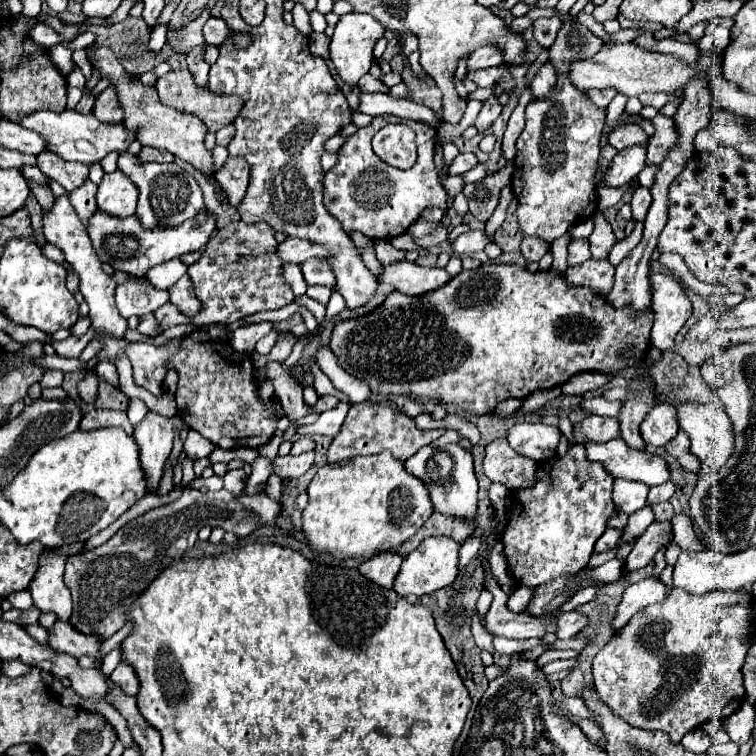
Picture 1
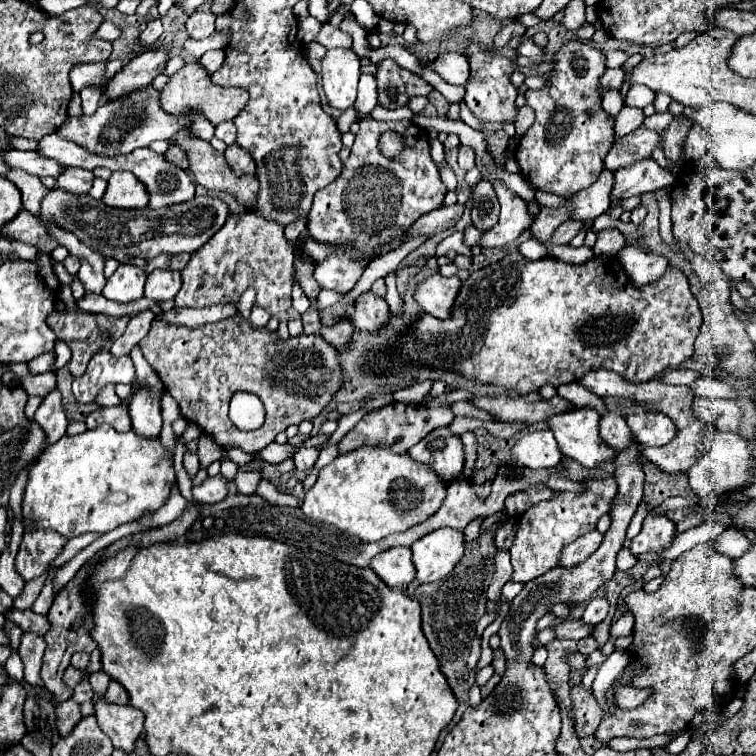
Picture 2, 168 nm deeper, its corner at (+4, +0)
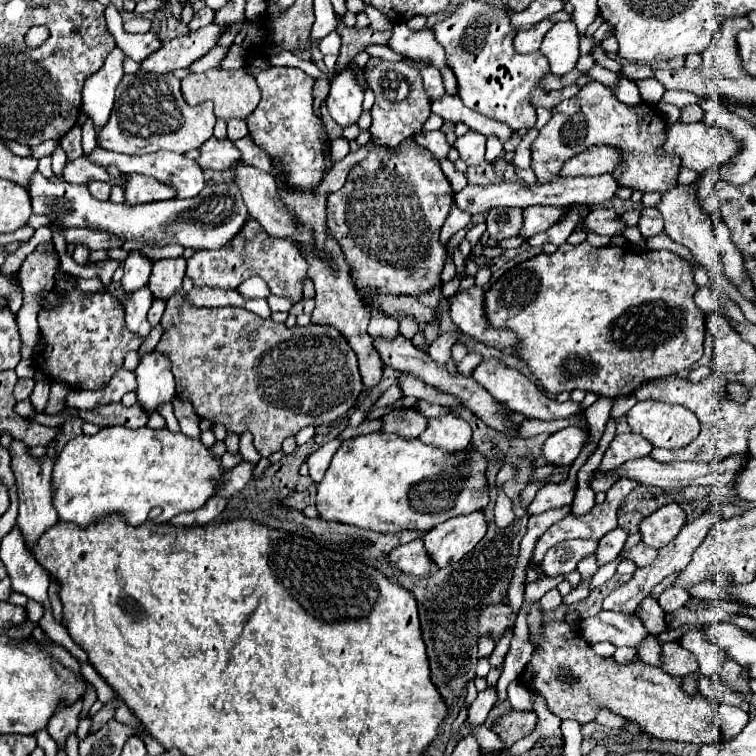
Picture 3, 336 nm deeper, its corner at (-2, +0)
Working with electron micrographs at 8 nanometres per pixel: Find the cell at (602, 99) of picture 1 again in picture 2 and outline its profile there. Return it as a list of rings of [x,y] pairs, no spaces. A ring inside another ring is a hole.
[[[606,69],[604,75],[600,77],[600,89],[606,93],[610,89],[620,89],[622,87],[622,77],[624,77],[624,71],[622,69]]]

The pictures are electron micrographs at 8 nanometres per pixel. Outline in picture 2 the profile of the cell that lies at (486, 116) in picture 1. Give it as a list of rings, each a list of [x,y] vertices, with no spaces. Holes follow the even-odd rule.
[[[468,45],[468,55],[470,55],[470,71],[472,71],[470,85],[466,85],[466,95],[464,95],[468,109],[482,123],[514,121],[516,111],[518,111],[514,105],[518,89],[510,83],[510,73],[514,71],[512,63],[502,55],[496,55],[492,51],[484,51],[480,45]]]

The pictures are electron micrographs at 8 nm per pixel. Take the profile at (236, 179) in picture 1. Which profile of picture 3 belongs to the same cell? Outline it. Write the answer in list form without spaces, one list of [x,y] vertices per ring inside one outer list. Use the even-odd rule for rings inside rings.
[[[250,135],[240,141],[234,141],[234,145],[242,151],[244,165],[250,165],[250,167],[256,167],[262,171],[272,171],[272,157],[262,147],[258,147]]]

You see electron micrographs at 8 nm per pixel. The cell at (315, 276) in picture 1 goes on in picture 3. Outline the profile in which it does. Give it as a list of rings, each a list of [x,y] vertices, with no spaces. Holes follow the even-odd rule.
[[[412,139],[400,143],[396,153],[390,151],[390,147],[374,147],[368,157],[350,171],[346,185],[328,195],[328,229],[340,243],[346,261],[356,265],[360,285],[384,289],[384,293],[422,295],[442,283],[440,273],[446,263],[446,249],[440,243],[440,227],[448,217],[454,193],[434,155]]]

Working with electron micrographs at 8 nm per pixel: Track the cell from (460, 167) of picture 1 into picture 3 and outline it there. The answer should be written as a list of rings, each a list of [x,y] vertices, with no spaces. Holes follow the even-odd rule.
[[[468,131],[466,135],[456,139],[456,149],[460,151],[460,159],[468,165],[478,165],[484,161],[486,137],[476,131]]]

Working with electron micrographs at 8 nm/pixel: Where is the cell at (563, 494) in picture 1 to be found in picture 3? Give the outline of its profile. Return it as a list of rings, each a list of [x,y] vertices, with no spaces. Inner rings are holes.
[[[624,477],[620,479],[608,493],[606,493],[606,501],[602,505],[594,505],[594,509],[588,515],[582,517],[574,517],[568,515],[560,521],[556,521],[536,543],[534,549],[534,561],[542,561],[544,553],[558,545],[564,539],[594,539],[600,541],[608,531],[616,529],[616,511],[620,507],[620,503],[624,501],[624,497],[636,487],[636,481]]]

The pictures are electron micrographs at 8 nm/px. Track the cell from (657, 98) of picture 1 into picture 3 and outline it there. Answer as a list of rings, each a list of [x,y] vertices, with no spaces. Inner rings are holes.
[[[618,77],[616,85],[612,85],[610,89],[612,89],[612,93],[618,97],[618,101],[622,101],[622,103],[628,103],[628,105],[642,103],[636,85],[634,85],[630,79],[626,79],[626,77]]]

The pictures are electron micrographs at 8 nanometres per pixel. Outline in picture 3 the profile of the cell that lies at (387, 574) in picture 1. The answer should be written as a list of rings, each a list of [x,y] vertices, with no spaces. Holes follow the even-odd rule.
[[[414,539],[414,541],[406,543],[406,545],[396,547],[390,553],[390,563],[392,563],[392,567],[396,567],[396,569],[400,569],[404,573],[412,573],[416,577],[428,575],[428,573],[432,573],[436,569],[434,561],[430,559],[430,555],[424,549],[422,539]]]

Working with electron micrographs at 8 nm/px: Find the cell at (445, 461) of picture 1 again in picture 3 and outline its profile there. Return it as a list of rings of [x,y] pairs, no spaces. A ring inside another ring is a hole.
[[[454,411],[442,417],[428,419],[426,431],[420,435],[420,441],[424,441],[426,445],[436,445],[448,453],[466,449],[470,439],[472,439],[470,425]]]

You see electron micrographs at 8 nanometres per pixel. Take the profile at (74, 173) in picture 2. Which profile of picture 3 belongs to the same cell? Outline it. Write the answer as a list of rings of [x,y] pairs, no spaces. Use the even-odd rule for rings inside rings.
[[[92,181],[92,185],[88,185],[88,189],[100,201],[108,201],[110,199],[110,189],[112,187],[108,183],[104,183],[104,181]]]

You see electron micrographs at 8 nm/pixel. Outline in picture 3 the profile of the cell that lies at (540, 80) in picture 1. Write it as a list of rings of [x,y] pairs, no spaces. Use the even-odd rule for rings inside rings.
[[[544,19],[540,23],[536,23],[534,27],[530,29],[524,29],[524,31],[518,31],[516,37],[514,37],[514,47],[518,53],[532,53],[532,51],[538,51],[540,49],[540,43],[544,39],[544,35],[554,27],[554,21],[550,19]]]

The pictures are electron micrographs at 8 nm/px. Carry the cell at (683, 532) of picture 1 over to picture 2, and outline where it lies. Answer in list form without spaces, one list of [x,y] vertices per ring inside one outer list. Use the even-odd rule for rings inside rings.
[[[726,529],[714,539],[714,547],[719,553],[737,559],[748,549],[748,539],[738,529]]]

